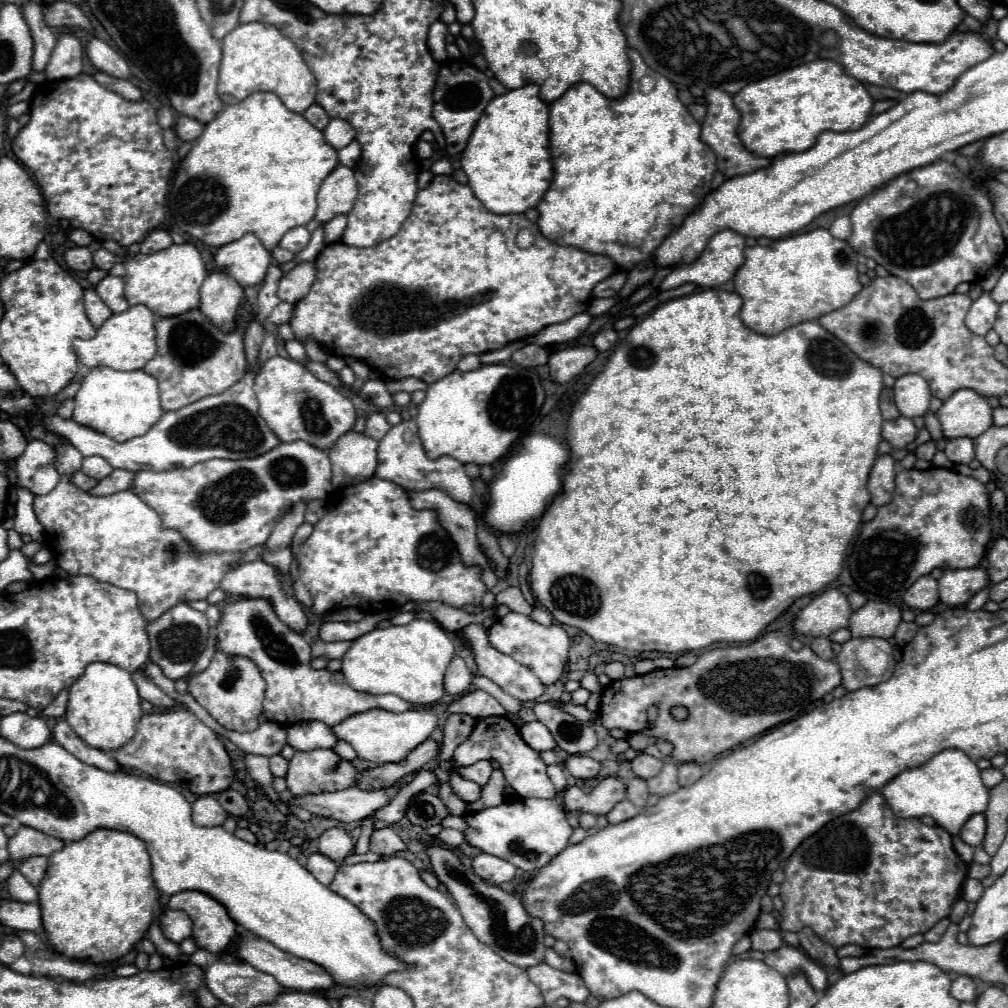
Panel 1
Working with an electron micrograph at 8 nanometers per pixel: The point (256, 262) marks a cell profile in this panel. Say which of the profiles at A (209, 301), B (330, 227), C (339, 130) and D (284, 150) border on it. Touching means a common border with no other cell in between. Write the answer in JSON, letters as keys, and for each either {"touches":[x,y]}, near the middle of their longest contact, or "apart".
{"A":{"touches":[229,276]},"B":"apart","C":"apart","D":{"touches":[244,235]}}

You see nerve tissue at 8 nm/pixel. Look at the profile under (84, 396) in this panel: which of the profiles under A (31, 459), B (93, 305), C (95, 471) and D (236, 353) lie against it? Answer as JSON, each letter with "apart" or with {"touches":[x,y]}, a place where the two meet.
{"A":"apart","B":"apart","C":"apart","D":{"touches":[158,387]}}

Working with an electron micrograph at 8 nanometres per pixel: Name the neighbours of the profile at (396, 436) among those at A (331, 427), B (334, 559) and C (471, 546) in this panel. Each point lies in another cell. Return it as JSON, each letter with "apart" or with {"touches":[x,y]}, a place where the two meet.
{"A":"apart","B":{"touches":[393,482]},"C":{"touches":[444,492]}}

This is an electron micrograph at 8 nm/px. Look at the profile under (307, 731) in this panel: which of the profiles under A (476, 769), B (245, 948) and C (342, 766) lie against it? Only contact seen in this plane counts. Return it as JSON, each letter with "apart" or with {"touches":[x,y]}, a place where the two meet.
{"A":"apart","B":"apart","C":{"touches":[315,749]}}

